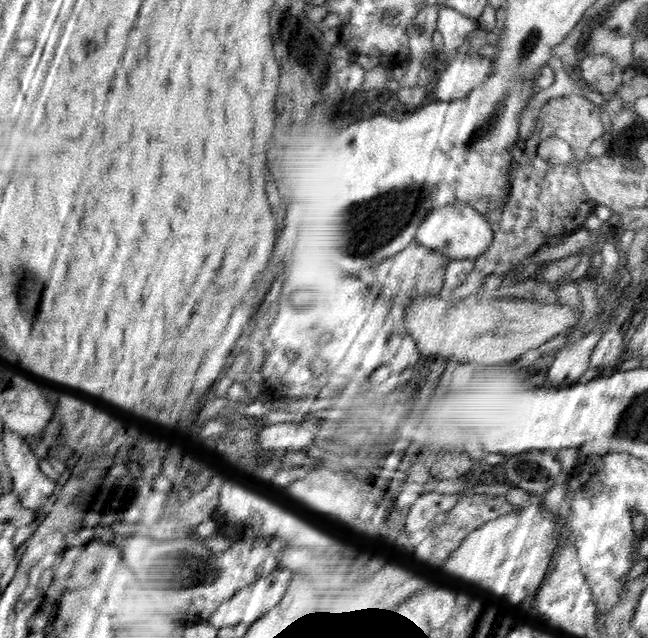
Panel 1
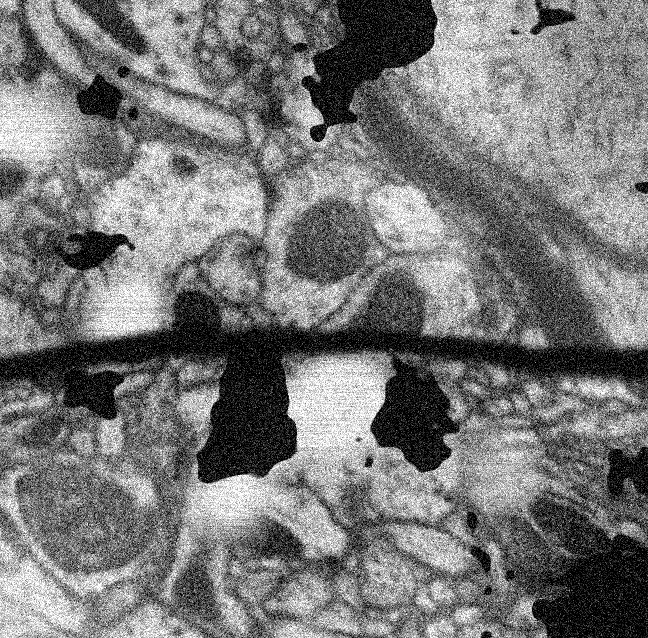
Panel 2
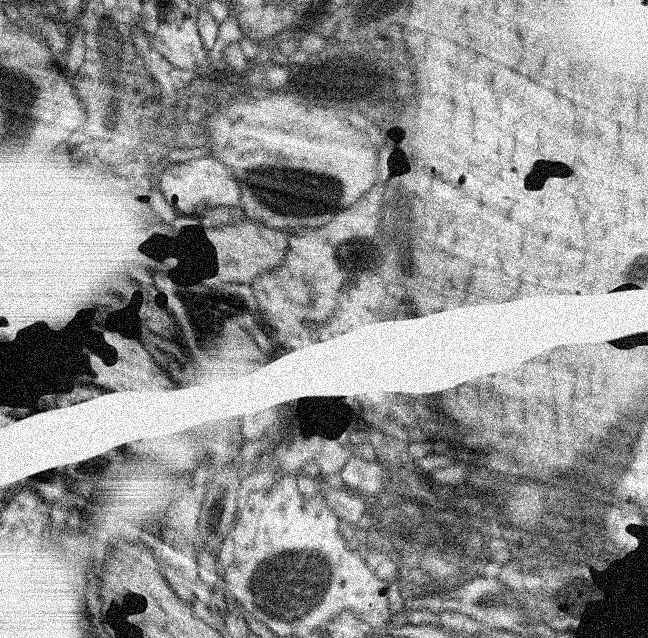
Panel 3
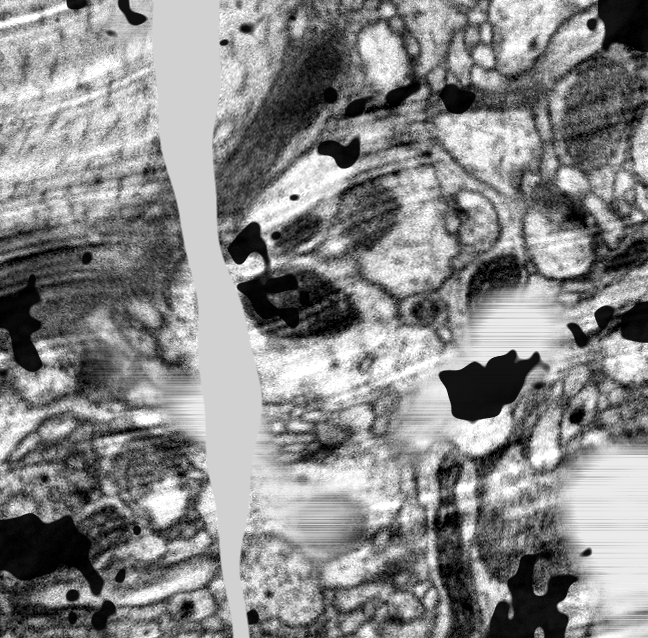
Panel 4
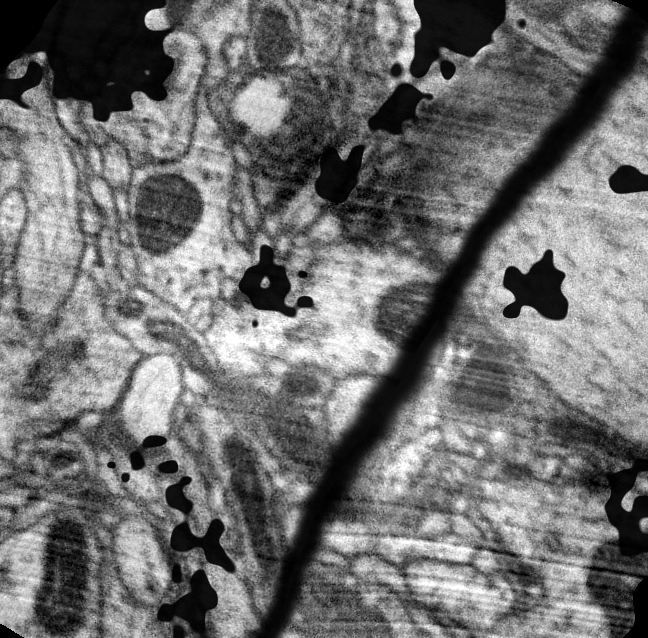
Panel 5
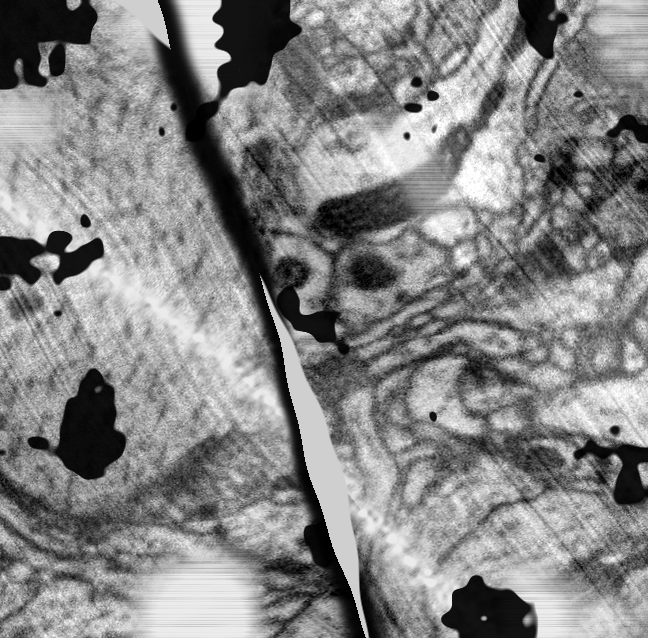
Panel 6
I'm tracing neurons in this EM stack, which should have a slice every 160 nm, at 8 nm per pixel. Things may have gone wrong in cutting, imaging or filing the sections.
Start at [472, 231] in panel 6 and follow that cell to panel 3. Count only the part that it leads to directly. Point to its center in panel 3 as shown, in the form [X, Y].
[192, 185]

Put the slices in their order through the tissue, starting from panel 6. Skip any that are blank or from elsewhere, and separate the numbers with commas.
6, 1, 3, 5, 4, 2

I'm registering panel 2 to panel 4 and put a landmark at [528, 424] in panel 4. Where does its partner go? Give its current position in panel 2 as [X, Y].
[130, 399]

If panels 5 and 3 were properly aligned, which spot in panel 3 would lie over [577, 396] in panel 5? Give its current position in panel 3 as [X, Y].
[430, 0]

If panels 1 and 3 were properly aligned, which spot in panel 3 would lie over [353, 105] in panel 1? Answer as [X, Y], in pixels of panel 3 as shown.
[306, 75]

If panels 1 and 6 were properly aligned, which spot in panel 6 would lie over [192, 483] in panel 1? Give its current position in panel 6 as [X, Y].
[189, 515]

